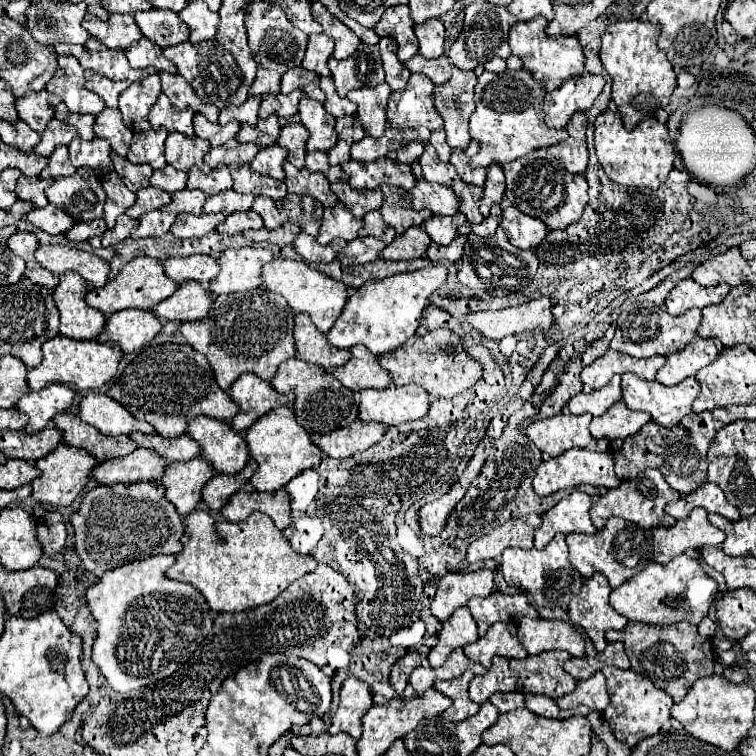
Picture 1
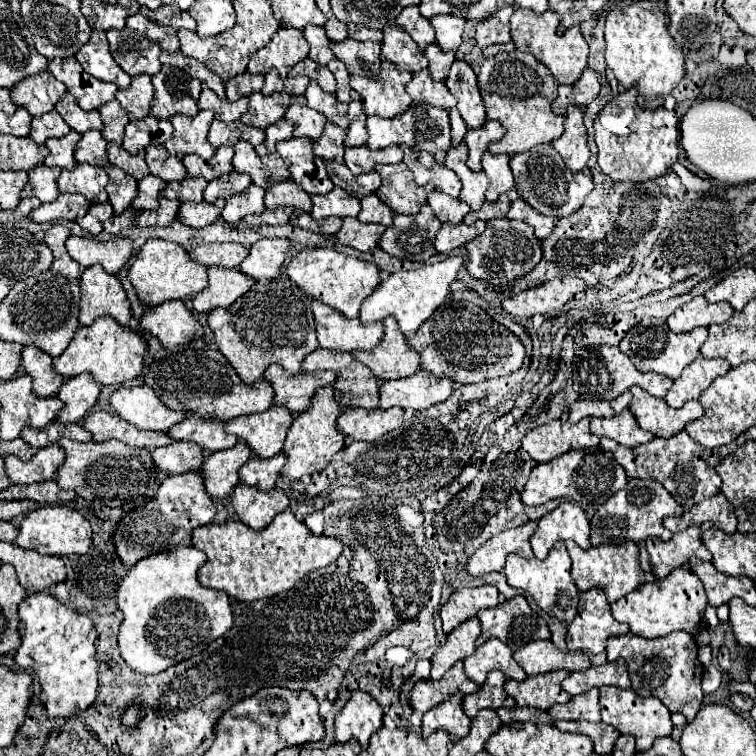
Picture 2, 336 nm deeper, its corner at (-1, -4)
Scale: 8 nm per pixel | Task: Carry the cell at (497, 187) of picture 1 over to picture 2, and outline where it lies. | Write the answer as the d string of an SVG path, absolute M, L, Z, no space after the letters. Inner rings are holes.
M488 151L482 155L482 169L490 179L486 201L496 201L502 193L512 189L514 177L512 177L508 161L510 161L508 155L492 155Z

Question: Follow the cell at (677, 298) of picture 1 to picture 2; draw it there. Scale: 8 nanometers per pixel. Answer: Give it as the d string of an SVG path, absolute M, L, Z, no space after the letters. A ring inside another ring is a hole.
M694 297L692 301L678 307L668 317L668 327L674 333L692 331L694 327L708 327L712 323L724 323L732 317L734 309L730 303L708 303L704 297Z

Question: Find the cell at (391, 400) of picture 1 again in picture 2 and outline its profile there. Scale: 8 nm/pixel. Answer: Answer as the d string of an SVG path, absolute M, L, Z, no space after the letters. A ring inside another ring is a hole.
M418 371L410 377L384 381L380 387L380 409L428 409L434 403L442 403L452 395L452 381L448 377L438 379L432 373Z

